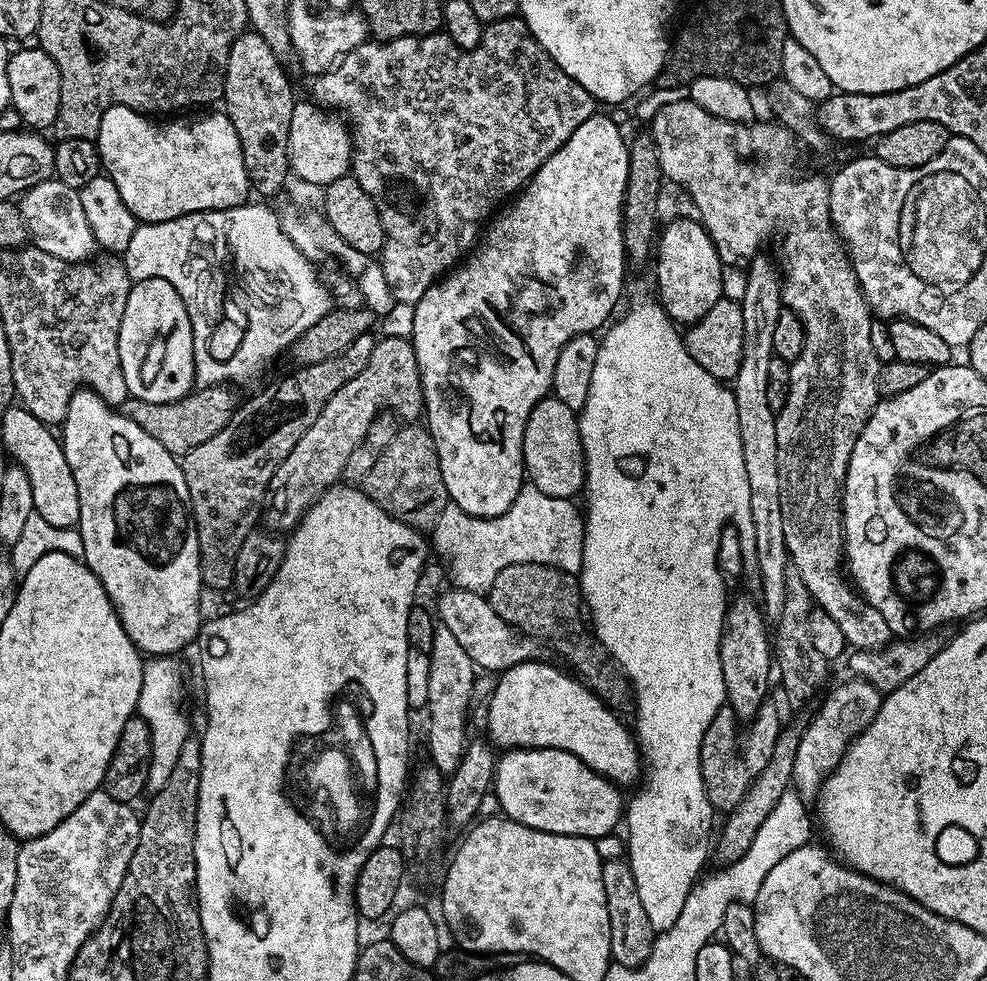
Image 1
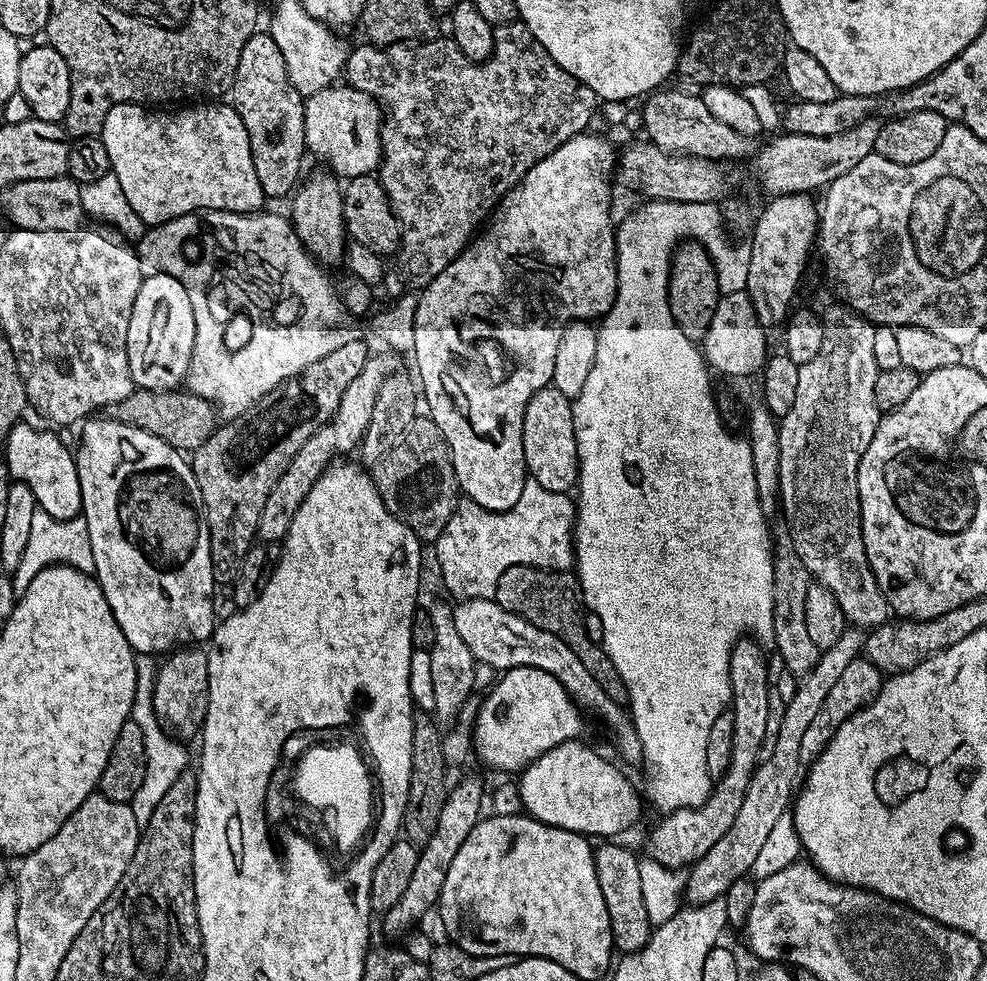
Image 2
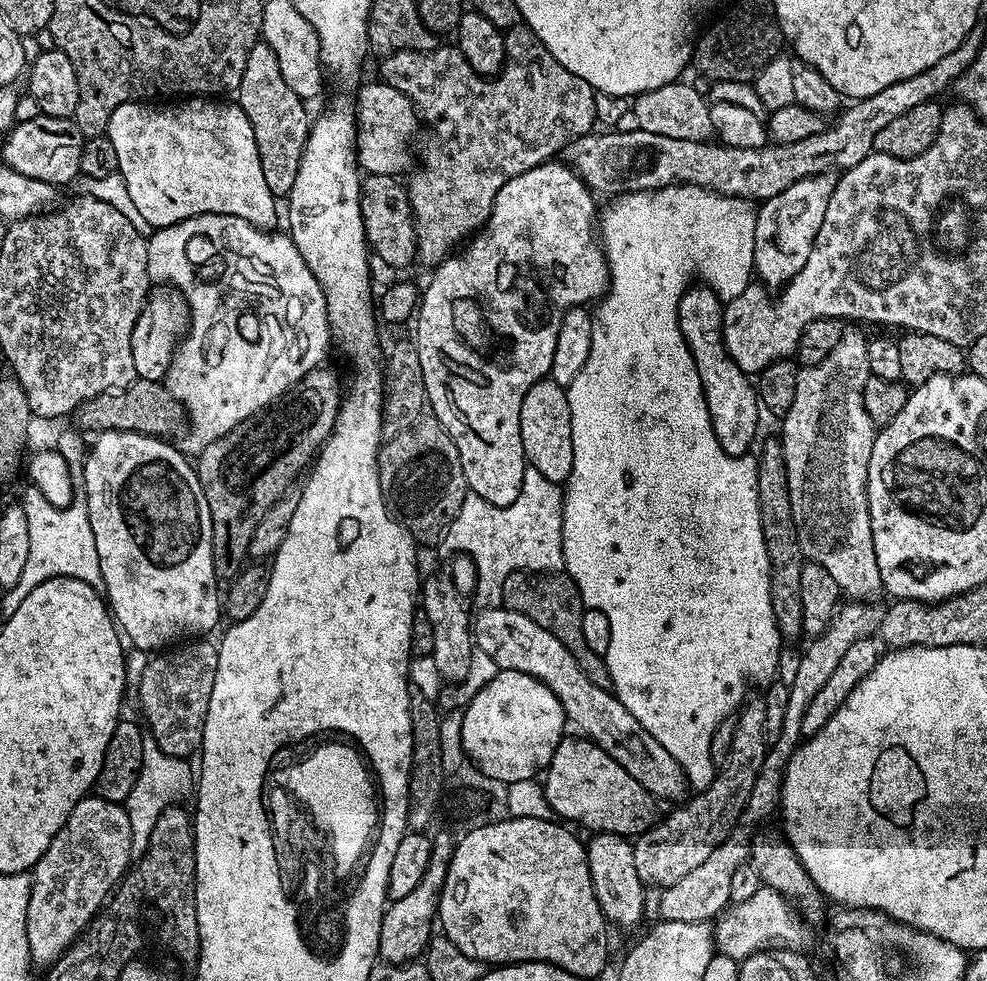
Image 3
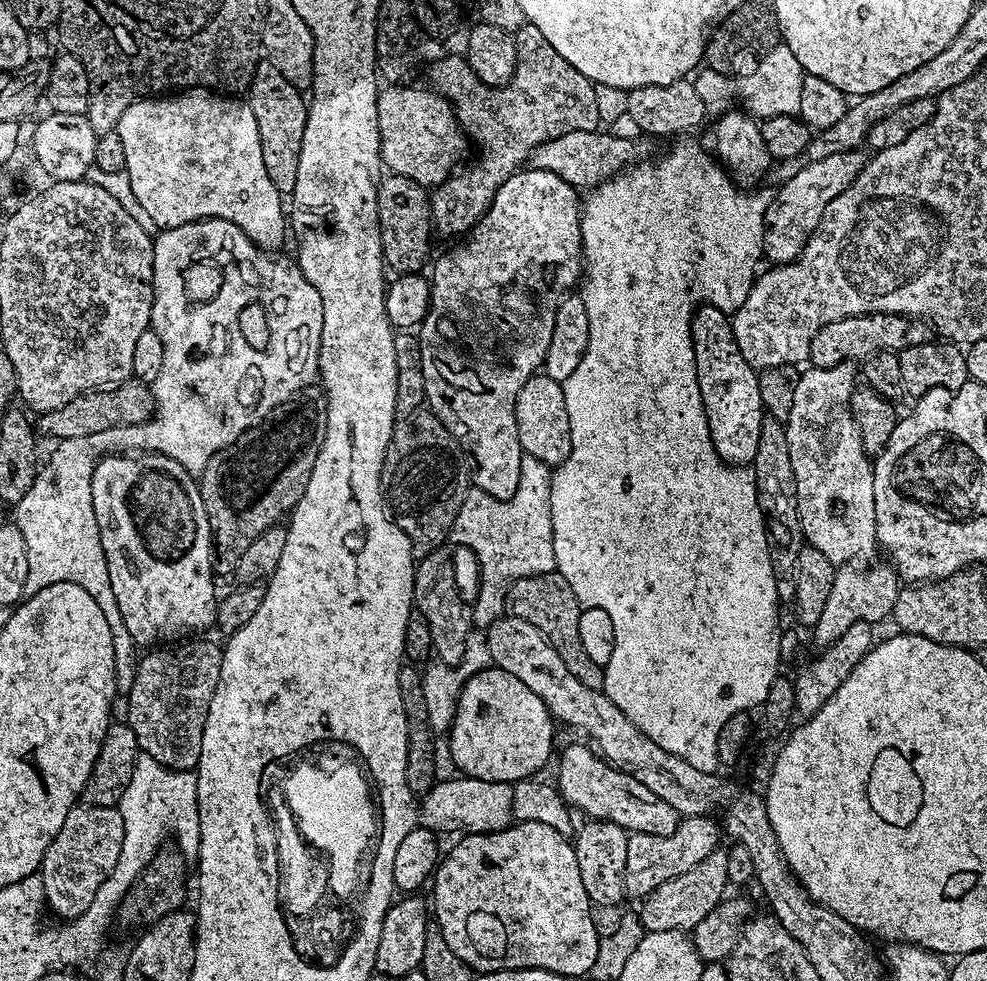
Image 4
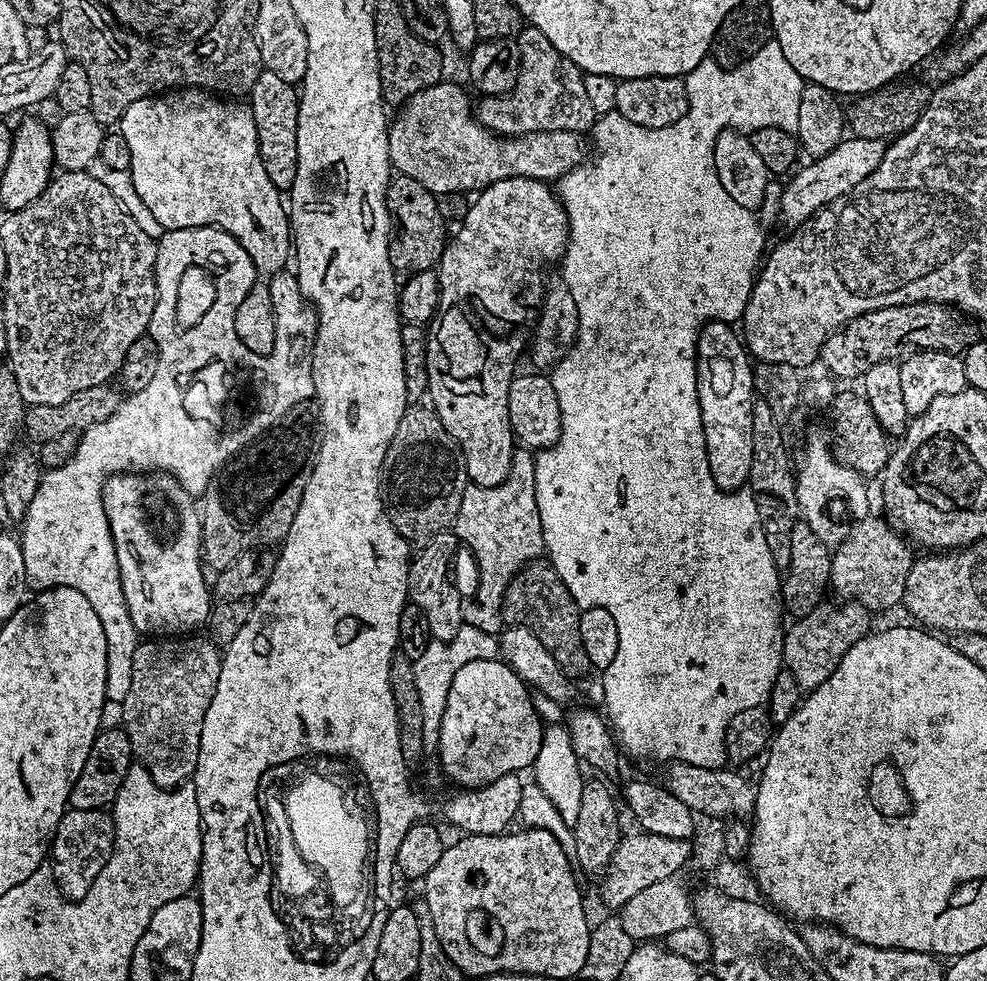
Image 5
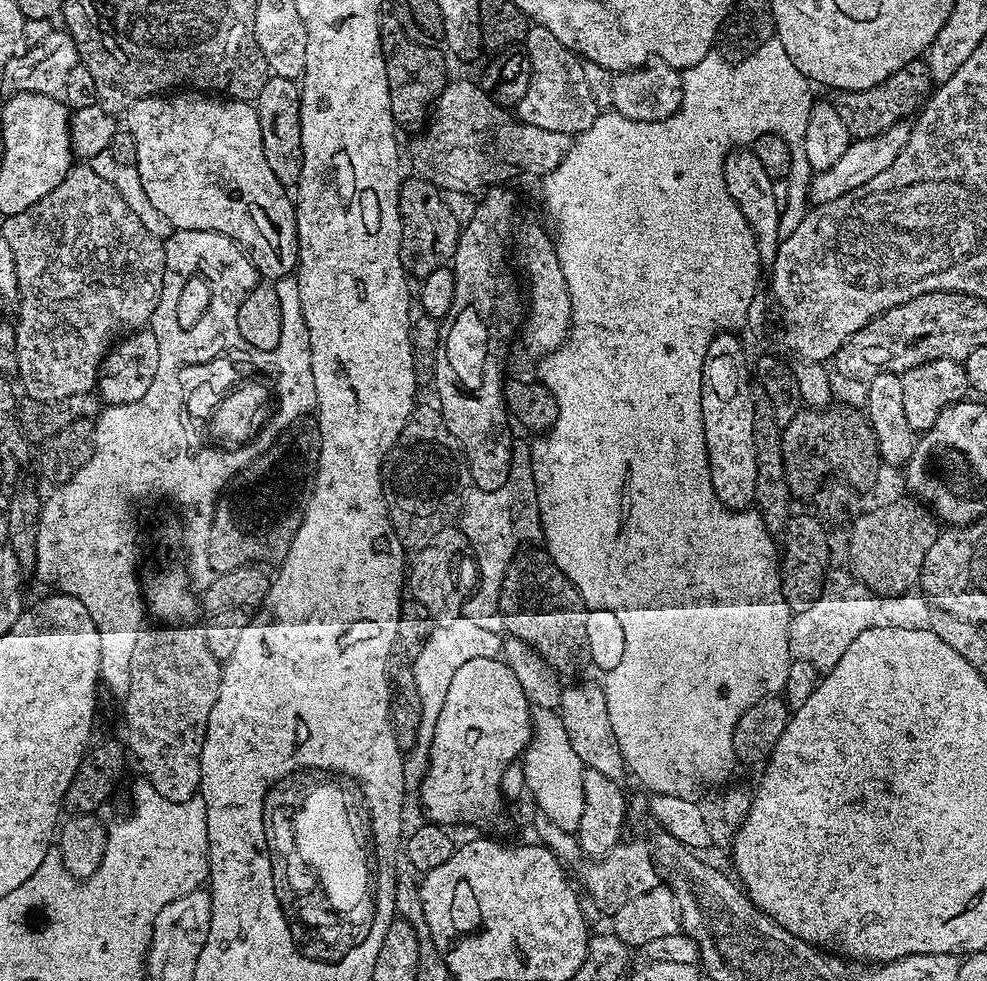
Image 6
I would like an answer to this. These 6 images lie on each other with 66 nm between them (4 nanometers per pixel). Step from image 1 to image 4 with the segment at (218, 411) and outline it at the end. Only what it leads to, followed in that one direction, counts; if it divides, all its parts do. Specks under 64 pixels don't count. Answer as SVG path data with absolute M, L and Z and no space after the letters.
M125 380L122 384L113 384L103 388L93 388L90 392L70 398L66 406L58 410L41 412L35 417L34 427L41 437L49 436L52 442L82 438L90 434L102 434L102 430L121 428L130 424L142 424L154 414L152 389L143 380Z

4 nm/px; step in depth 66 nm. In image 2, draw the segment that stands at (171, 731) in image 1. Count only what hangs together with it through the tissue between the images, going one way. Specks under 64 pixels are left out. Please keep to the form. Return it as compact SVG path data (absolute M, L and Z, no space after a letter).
M140 654L136 657L136 689L134 690L134 702L132 703L131 719L142 726L142 738L146 738L146 778L142 778L142 786L138 786L138 794L130 801L134 810L134 818L141 826L154 814L154 806L162 802L166 790L174 786L174 782L182 772L189 771L188 752L185 746L175 735L170 734L169 729L162 723L159 714L152 705L152 691L155 688L158 660L152 654Z

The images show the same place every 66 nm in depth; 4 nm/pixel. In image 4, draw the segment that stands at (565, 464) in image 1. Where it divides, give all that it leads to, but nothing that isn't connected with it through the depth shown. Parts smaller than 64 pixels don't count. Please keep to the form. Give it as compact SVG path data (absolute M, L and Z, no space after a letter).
M543 372L531 376L519 390L515 399L515 425L521 451L555 468L570 454L569 415L566 414L564 385Z

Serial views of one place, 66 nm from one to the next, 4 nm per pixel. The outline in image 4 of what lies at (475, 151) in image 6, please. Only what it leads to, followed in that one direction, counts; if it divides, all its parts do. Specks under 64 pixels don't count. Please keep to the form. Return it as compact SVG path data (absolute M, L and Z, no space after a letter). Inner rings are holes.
M384 86L377 91L380 158L391 175L405 176L431 190L452 175L470 141L456 121L456 111L439 92L426 86L404 87L408 86ZM570 130L570 134L562 134L558 138L550 138L550 142L542 142L542 146L532 151L530 164L538 170L558 174L558 178L577 190L591 190L605 180L621 175L633 164L643 161L647 152L647 146L636 136L618 136L608 130Z

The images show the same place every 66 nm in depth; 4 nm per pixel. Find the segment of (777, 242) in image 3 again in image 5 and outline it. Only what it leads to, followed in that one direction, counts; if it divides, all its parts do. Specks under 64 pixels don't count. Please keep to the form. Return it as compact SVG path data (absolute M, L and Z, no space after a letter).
M852 136L841 140L838 146L834 146L834 150L830 150L830 154L815 157L804 169L801 167L787 181L789 184L780 196L780 212L784 215L785 222L793 226L806 223L820 209L837 200L839 196L845 196L854 186L858 186L858 182L870 178L870 174L878 170L878 162L882 162L885 147L885 141Z

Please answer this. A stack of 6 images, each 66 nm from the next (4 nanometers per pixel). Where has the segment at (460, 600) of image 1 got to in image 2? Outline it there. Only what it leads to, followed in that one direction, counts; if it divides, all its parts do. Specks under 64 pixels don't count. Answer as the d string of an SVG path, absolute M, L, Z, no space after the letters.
M495 599L462 600L453 607L452 613L454 626L457 627L462 642L466 642L470 654L477 662L497 670L541 668L546 670L546 674L554 674L554 678L562 682L566 694L576 703L581 713L588 715L589 712L590 715L597 716L608 727L608 732L626 763L636 764L645 759L646 751L638 738L638 730L631 715L608 697L594 674L590 674L590 670L582 666L578 654L574 654L574 650L570 650L570 646L566 646L562 638L550 634L550 630L542 630L526 622L526 618L518 614L510 614L510 610L502 610Z

